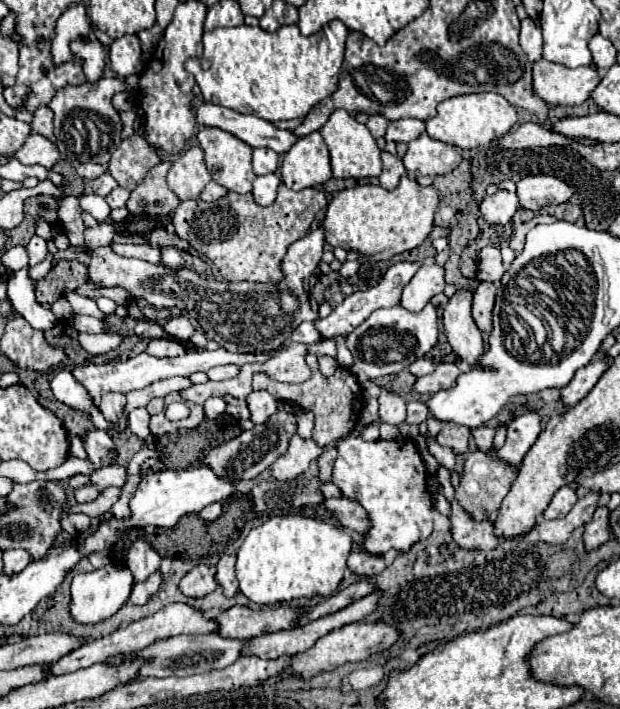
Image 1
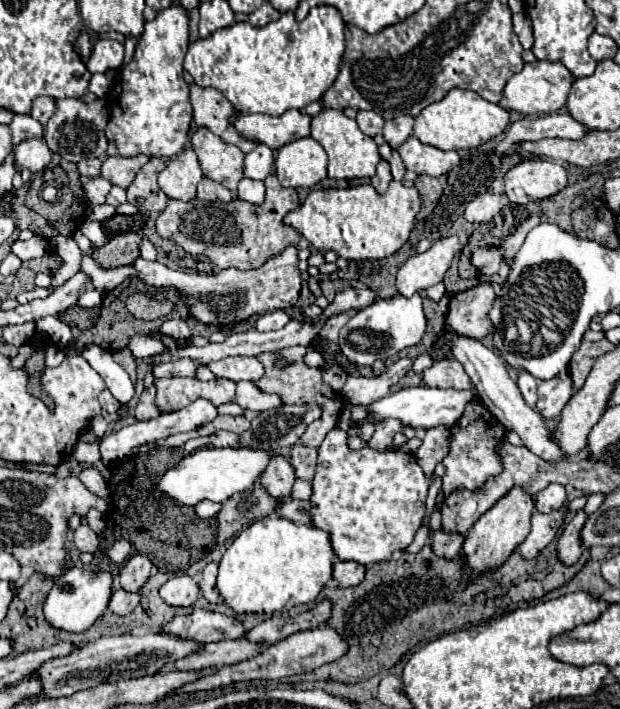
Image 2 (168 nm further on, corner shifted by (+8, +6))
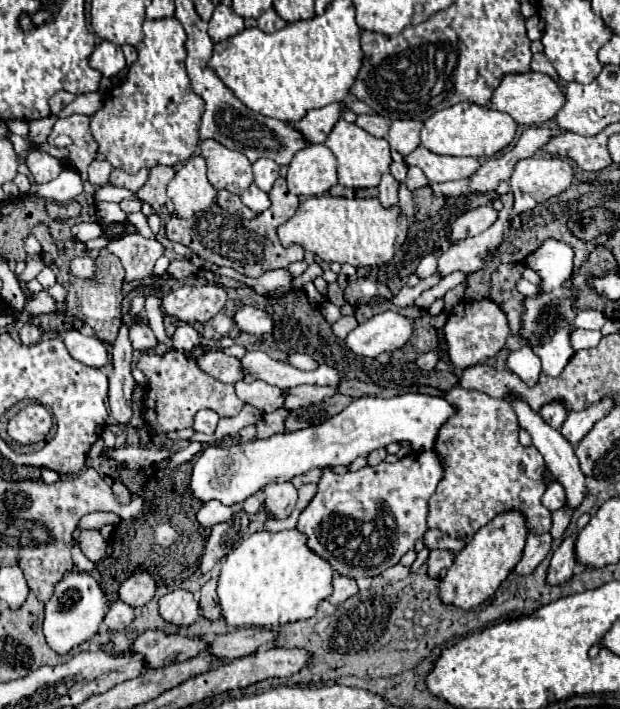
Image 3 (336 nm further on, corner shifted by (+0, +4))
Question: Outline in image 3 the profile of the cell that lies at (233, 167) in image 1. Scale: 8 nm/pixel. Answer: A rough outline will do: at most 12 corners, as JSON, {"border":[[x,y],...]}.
{"border":[[202,140],[200,154],[216,190],[242,194],[252,166],[238,150]]}

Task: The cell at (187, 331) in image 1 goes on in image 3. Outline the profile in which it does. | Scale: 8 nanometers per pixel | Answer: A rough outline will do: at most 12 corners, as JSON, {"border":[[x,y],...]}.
{"border":[[180,324],[172,336],[172,346],[190,352],[198,346],[198,330]]}

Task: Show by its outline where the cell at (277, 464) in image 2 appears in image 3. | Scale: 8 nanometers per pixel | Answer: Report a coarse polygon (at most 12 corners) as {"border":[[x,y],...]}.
{"border":[[292,482],[264,488],[270,516],[284,520],[296,506]]}

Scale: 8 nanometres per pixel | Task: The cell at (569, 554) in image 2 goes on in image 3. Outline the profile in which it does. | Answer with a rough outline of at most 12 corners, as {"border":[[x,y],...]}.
{"border":[[574,536],[552,554],[546,584],[572,578],[576,566]]}

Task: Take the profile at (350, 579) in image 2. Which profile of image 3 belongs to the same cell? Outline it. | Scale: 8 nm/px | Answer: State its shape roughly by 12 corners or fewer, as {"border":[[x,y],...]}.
{"border":[[336,574],[334,592],[328,598],[334,606],[358,594],[352,578]]}

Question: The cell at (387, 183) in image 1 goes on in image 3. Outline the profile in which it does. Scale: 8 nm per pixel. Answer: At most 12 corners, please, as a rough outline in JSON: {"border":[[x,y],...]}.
{"border":[[382,176],[378,200],[384,208],[398,204],[400,184]]}

